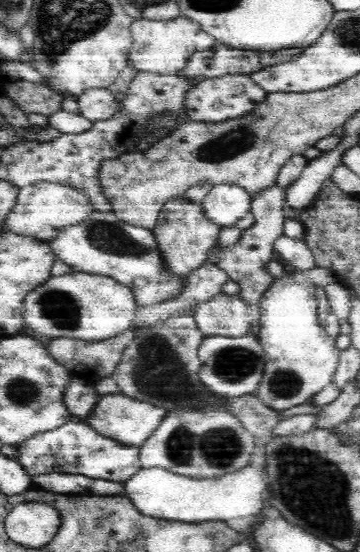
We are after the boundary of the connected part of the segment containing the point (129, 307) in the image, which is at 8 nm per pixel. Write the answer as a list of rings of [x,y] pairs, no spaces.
[[[83,271],[51,275],[37,285],[23,300],[23,325],[27,335],[42,341],[43,337],[73,337],[79,340],[98,341],[132,328],[138,304],[131,287],[113,277]]]

